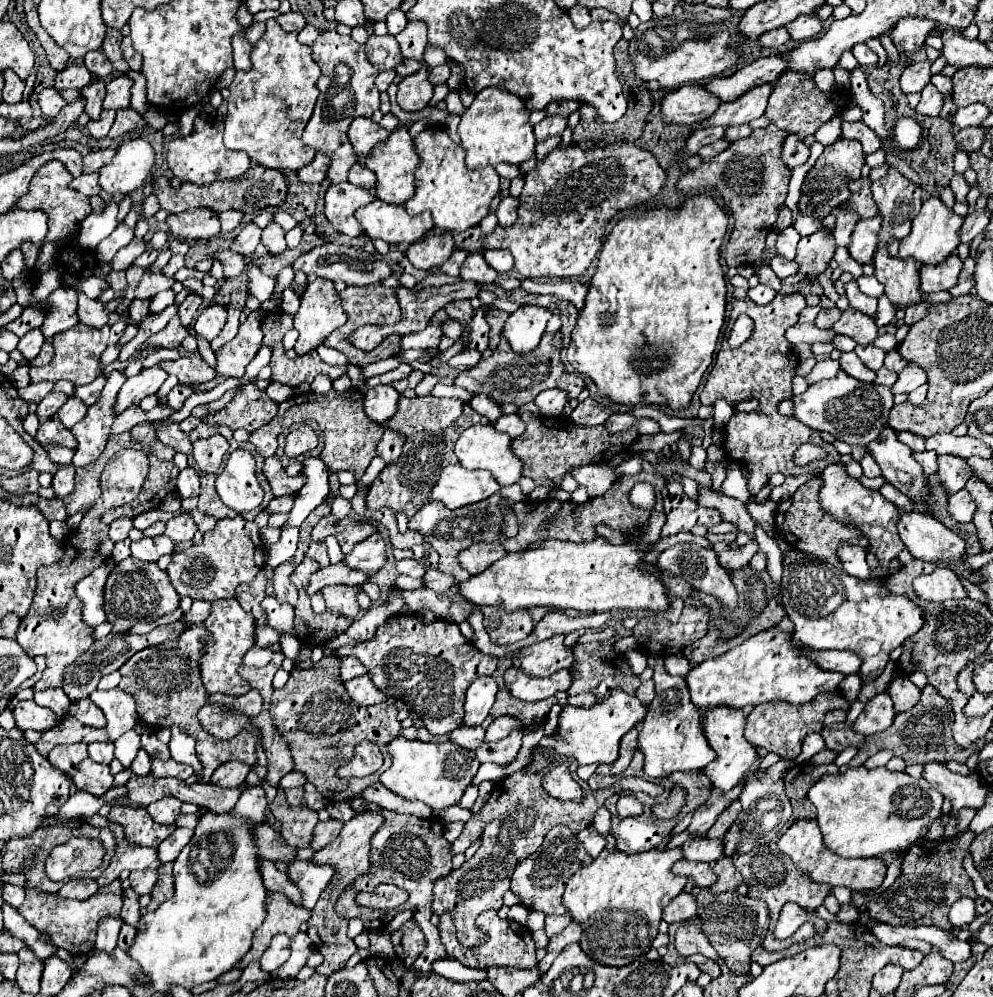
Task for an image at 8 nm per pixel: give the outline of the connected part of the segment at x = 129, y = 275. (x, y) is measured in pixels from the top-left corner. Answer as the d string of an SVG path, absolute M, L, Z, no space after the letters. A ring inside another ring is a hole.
M133 265L133 267L129 267L129 269L125 271L126 279L129 281L129 291L126 291L126 295L129 299L133 297L133 289L139 285L139 281L141 281L143 273L145 273L145 271L143 271L141 267L135 267L135 265Z

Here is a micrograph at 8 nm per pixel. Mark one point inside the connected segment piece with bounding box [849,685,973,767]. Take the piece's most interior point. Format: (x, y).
(923, 734)

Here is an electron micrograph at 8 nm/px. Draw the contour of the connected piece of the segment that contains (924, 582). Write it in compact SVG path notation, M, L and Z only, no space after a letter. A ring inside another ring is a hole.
M937 567L933 573L917 577L913 581L913 589L921 599L935 601L935 603L967 597L959 577L947 567Z

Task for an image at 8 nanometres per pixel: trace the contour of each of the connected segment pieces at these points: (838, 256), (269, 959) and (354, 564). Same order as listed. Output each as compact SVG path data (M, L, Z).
M838 247L836 249L834 259L843 272L852 274L854 279L863 275L862 266L857 263L848 253L845 247Z
M275 935L271 939L271 945L261 957L261 969L265 973L277 971L285 961L289 959L289 937L287 935Z
M373 533L365 541L357 543L349 555L343 557L343 563L349 569L357 569L363 573L375 573L383 567L387 557L385 539L379 533Z

